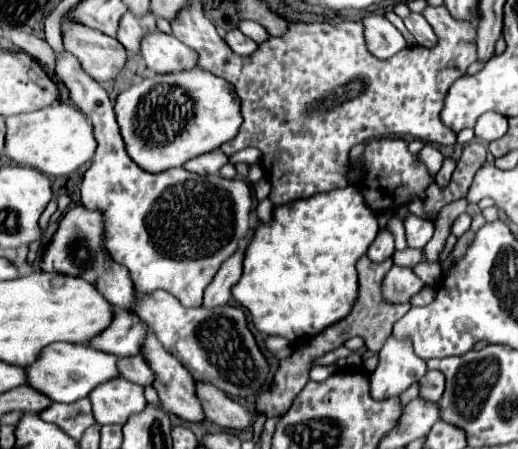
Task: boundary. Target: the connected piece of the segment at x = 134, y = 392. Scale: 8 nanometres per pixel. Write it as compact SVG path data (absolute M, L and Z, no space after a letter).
M112 378L88 394L98 424L124 424L130 414L144 410L144 388L124 378Z

